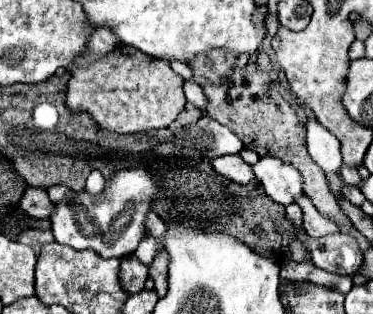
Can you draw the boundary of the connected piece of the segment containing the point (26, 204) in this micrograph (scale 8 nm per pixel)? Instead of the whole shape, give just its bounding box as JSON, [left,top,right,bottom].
[19,186,53,218]

